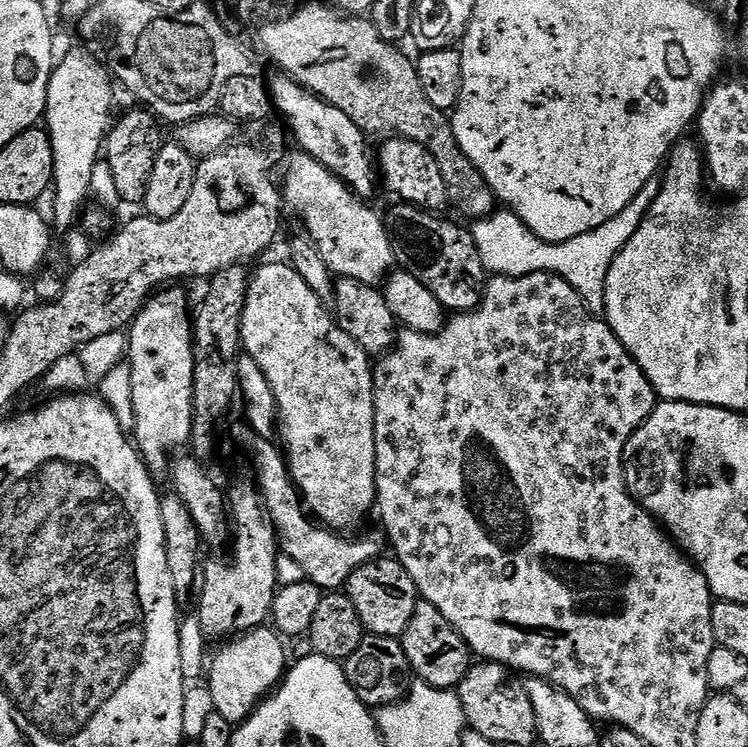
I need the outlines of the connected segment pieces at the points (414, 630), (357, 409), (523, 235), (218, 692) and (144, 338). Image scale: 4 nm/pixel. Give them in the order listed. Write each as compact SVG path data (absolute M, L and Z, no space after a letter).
M423 598L417 599L414 618L410 618L410 626L406 626L399 642L406 650L406 658L410 658L415 679L435 688L459 689L474 663L474 653L462 634L442 618L442 610L438 610L438 606Z
M291 263L264 264L250 276L246 306L240 319L240 338L243 351L250 358L254 358L258 366L262 366L262 374L266 374L266 382L270 382L274 390L274 398L280 407L278 436L279 439L284 439L282 451L287 459L288 469L292 472L292 481L300 489L300 495L309 513L324 527L344 534L349 531L347 528L358 527L367 518L368 511L371 508L373 511L378 504L376 501L376 411L374 410L376 387L372 381L374 364L368 353L362 350L362 346L358 346L358 342L354 342L354 338L350 338L350 334L346 334L346 330L340 328L335 315L324 308L327 308L325 301L320 300L318 294L314 294L314 290L306 286L306 282L302 282L302 278Z
M649 178L640 193L610 222L602 222L594 230L586 234L578 234L578 238L570 238L566 242L546 242L538 238L530 229L514 215L511 210L496 210L491 216L482 216L471 225L474 246L478 246L478 258L482 258L485 273L492 276L525 276L535 272L553 272L561 276L584 299L584 305L594 314L604 311L604 287L606 274L610 274L610 266L614 258L634 238L634 230L644 221L654 198L658 198L662 184L659 179Z
M272 626L252 628L239 636L221 643L220 648L210 660L206 672L208 696L212 699L211 707L228 719L233 726L239 726L251 716L261 700L272 695L280 687L289 667L288 652L284 649L285 641Z
M172 286L172 287L169 287L167 290L157 291L155 293L155 295L153 295L151 297L151 299L149 299L148 303L145 304L143 308L141 308L138 315L136 315L135 320L133 320L130 325L130 331L127 333L127 336L126 336L127 337L126 365L128 364L128 382L132 386L132 416L134 419L136 419L136 436L134 435L134 443L144 461L144 465L148 468L149 472L152 473L153 477L156 477L156 478L160 478L160 475L162 475L163 472L165 475L165 473L167 473L169 471L170 456L169 456L169 460L168 460L168 452L172 452L171 454L179 453L181 450L187 449L189 447L189 445L191 445L191 443L192 443L192 434L193 434L192 427L194 426L194 362L196 361L196 350L195 350L195 348L192 347L192 325L194 323L194 320L193 320L193 317L190 315L190 308L189 308L189 312L188 312L188 296L180 288L183 288L183 287Z

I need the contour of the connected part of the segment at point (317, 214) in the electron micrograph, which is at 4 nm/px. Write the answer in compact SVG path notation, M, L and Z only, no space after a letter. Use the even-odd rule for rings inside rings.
M296 154L296 157L288 164L288 185L282 188L282 200L292 212L300 215L304 223L303 231L309 240L315 244L316 249L322 254L322 262L337 277L345 276L354 282L371 284L373 286L383 285L394 268L394 257L392 254L392 240L388 237L388 225L371 208L371 203L365 202L361 197L353 194L351 190L339 180L334 173L326 170L322 162L318 162L313 156Z

